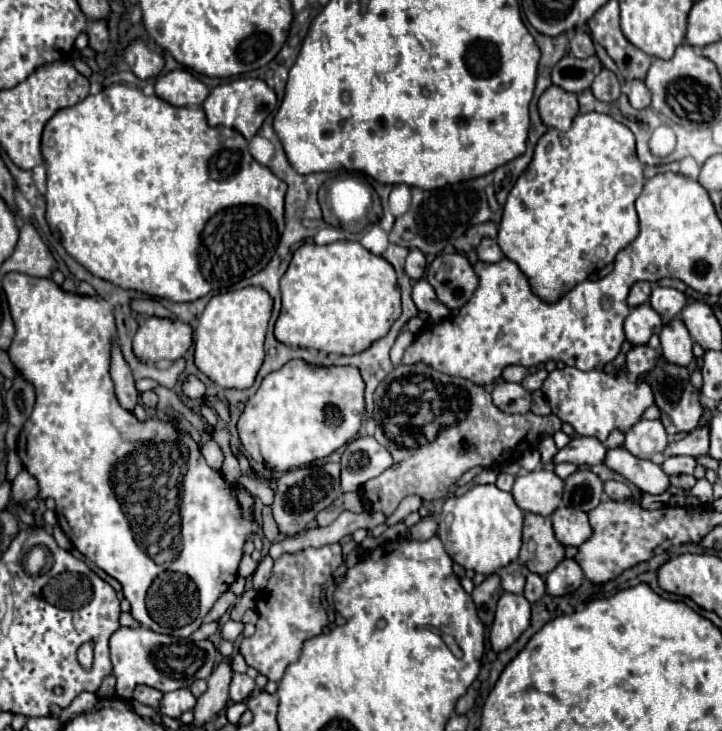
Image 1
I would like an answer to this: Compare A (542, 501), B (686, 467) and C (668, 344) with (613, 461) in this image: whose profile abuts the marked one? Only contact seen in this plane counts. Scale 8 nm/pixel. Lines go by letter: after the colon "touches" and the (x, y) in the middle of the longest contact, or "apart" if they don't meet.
A: apart
B: touches (664, 471)
C: apart

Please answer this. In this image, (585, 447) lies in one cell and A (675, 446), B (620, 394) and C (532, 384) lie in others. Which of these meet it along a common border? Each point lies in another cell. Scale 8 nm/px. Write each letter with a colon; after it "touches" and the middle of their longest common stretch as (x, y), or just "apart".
A: apart
B: touches (590, 436)
C: apart

